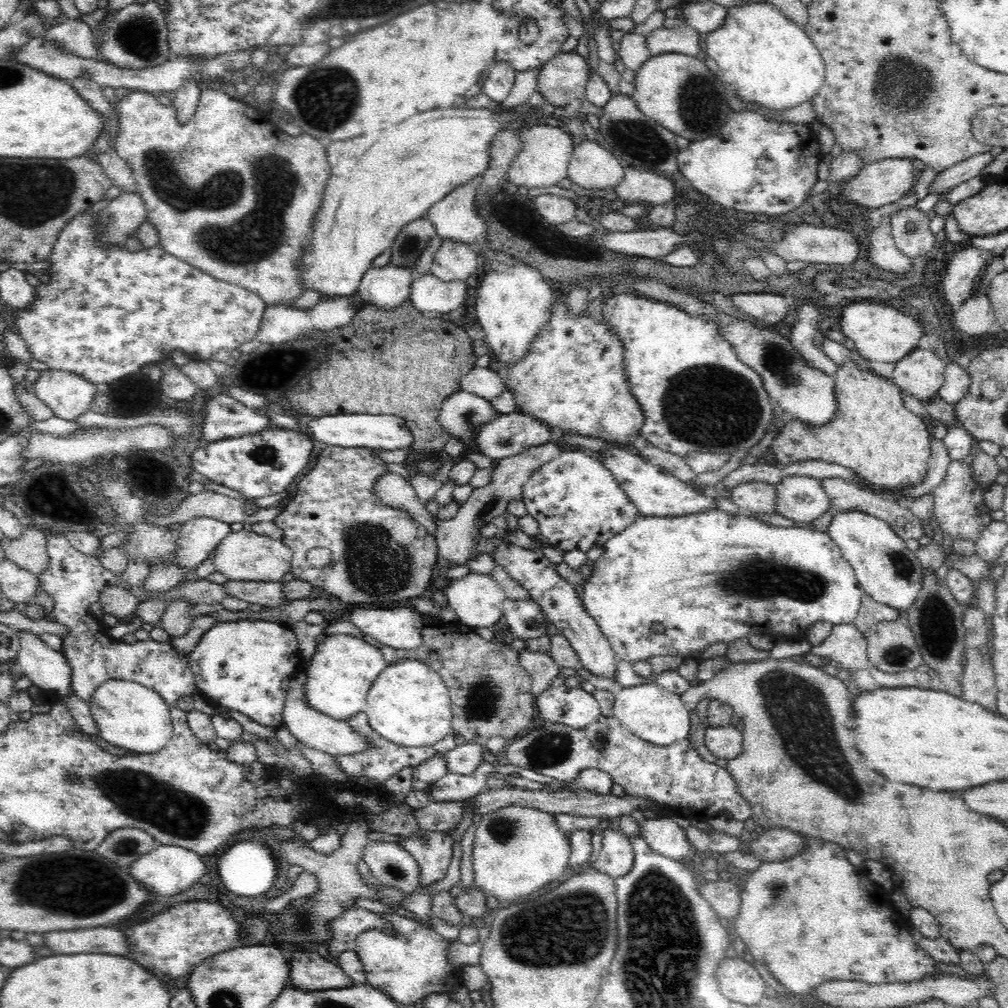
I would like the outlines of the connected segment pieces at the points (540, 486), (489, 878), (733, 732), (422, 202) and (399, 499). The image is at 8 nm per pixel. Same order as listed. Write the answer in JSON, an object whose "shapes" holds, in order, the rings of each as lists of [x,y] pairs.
{"shapes":[[[[566,448],[554,460],[543,464],[530,473],[530,478],[523,484],[523,504],[528,515],[534,517],[539,524],[539,534],[546,544],[562,553],[574,549],[585,552],[610,540],[640,515],[636,505],[628,500],[626,493],[617,483],[615,476],[597,458],[590,457],[580,448]]],[[[518,805],[481,815],[473,845],[474,886],[499,901],[517,902],[531,898],[538,888],[562,876],[569,864],[571,842],[554,817],[543,810]]],[[[740,726],[707,727],[705,731],[705,745],[717,758],[732,760],[744,748],[744,735]]],[[[450,107],[446,110],[430,110],[418,116],[410,116],[400,124],[398,136],[394,134],[368,134],[354,140],[326,142],[330,178],[324,188],[322,208],[316,212],[310,246],[302,254],[300,279],[306,290],[317,290],[322,297],[347,297],[357,292],[358,285],[376,256],[382,254],[394,242],[404,226],[426,217],[430,207],[448,196],[462,184],[472,182],[478,174],[484,174],[491,162],[490,146],[498,132],[518,120],[518,114],[510,107],[475,108]]],[[[386,472],[380,476],[380,480],[374,484],[377,496],[382,504],[402,510],[410,515],[418,524],[425,526],[429,534],[436,536],[436,520],[422,504],[410,483],[404,477],[396,473]]]]}

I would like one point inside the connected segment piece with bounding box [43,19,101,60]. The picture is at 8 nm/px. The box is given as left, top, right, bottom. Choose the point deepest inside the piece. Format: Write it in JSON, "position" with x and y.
{"position":[75,36]}

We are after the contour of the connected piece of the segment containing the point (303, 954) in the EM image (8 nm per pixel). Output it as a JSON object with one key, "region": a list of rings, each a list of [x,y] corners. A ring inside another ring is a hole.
{"region":[[[295,950],[289,960],[290,981],[293,988],[320,992],[332,988],[346,988],[354,984],[340,965],[310,950]]]}

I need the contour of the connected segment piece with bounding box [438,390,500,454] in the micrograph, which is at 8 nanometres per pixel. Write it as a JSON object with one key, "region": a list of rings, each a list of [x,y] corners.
{"region":[[[458,390],[444,400],[438,423],[451,438],[460,440],[465,454],[477,450],[477,433],[499,415],[490,401],[472,392]]]}

